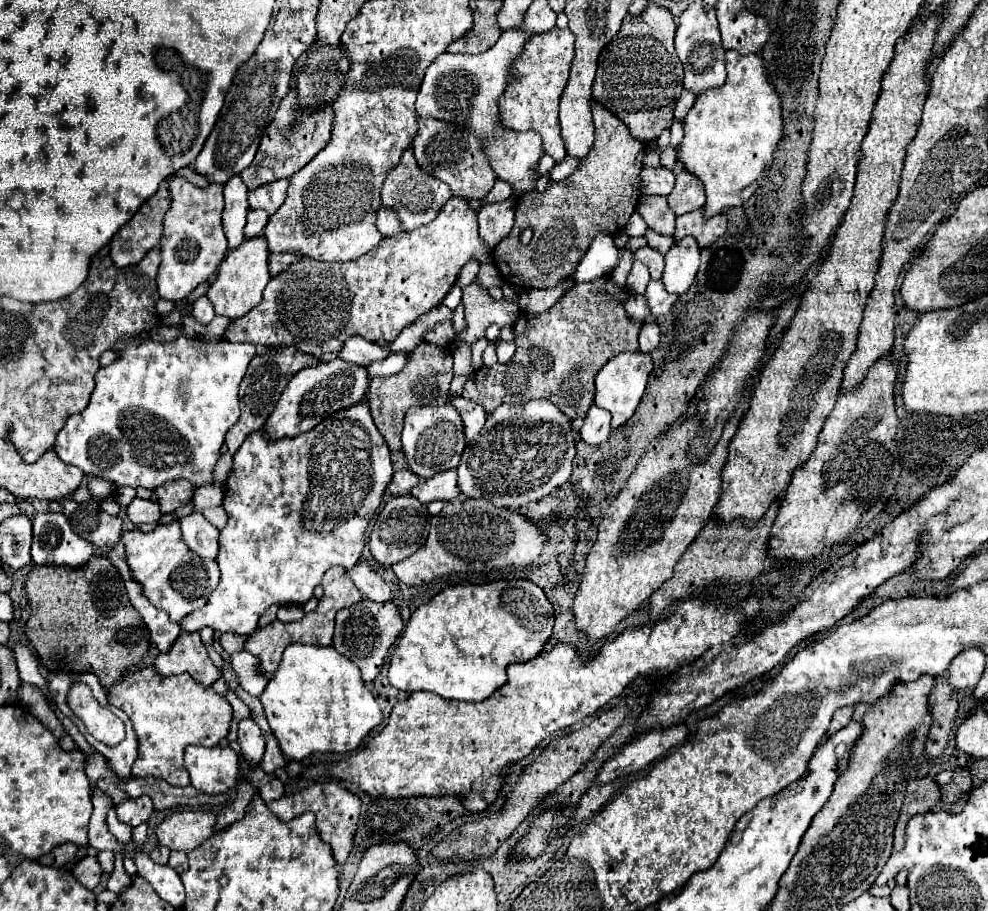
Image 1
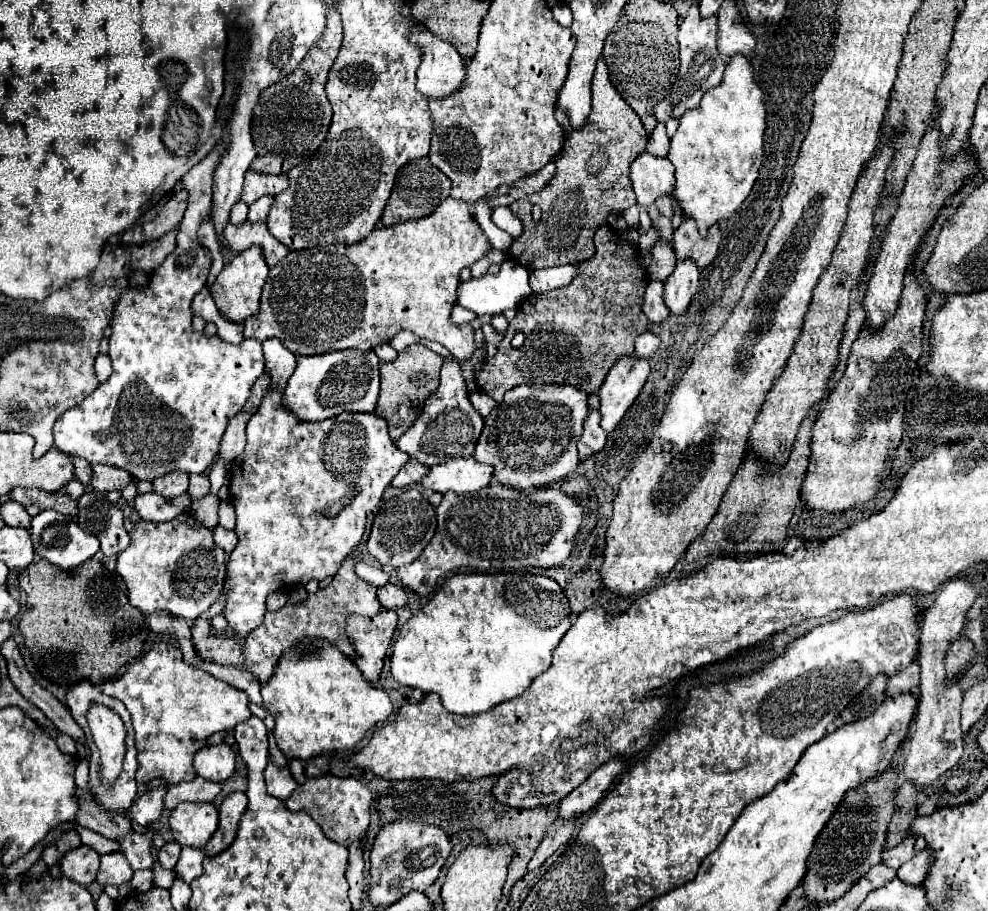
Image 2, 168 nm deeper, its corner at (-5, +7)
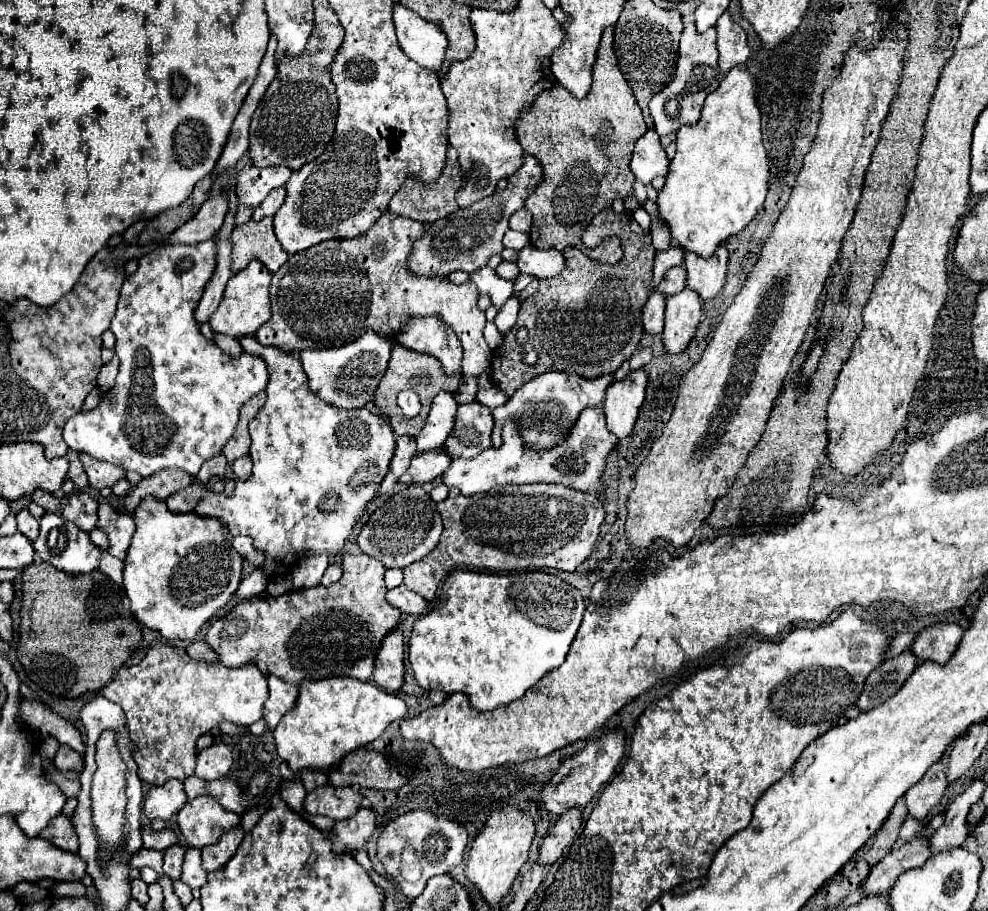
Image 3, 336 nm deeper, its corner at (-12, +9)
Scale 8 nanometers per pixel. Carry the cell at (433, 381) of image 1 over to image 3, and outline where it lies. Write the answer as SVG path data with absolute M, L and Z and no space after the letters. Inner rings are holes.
M397 344L397 346L393 346L391 358L389 358L389 366L387 366L387 372L385 372L383 380L381 380L381 386L377 388L375 404L379 406L381 414L387 416L387 420L389 420L389 424L391 424L395 436L405 436L405 434L407 434L407 436L417 436L417 434L421 432L425 420L427 420L427 414L429 414L431 404L433 404L433 398L435 398L441 390L445 390L445 392L455 392L457 386L459 386L459 380L461 380L459 374L447 376L447 374L443 372L443 366L441 366L441 362L439 362L437 358L427 356L427 354L417 354L415 350L409 350L409 348L401 346L401 344ZM401 390L413 390L413 392L417 392L419 398L421 398L423 408L421 408L421 412L419 412L415 418L405 418L403 412L401 412L401 408L397 406L397 396L399 396Z

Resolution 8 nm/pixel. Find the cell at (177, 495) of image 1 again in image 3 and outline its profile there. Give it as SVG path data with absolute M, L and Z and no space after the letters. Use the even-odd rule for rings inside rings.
M159 470L157 474L143 478L137 486L129 490L125 496L125 508L127 512L133 512L145 496L155 496L157 500L167 500L171 494L187 488L193 482L189 474L183 470Z

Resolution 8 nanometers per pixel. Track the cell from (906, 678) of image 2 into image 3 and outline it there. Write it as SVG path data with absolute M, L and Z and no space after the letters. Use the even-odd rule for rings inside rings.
M935 624L919 632L915 644L911 646L911 652L917 656L919 662L931 660L941 666L949 662L949 658L959 648L963 628L959 624Z

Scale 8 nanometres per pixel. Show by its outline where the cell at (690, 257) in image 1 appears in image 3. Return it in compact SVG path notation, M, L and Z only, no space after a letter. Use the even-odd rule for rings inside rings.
M689 286L673 294L673 298L667 298L663 330L663 344L667 352L679 354L687 348L699 324L699 318L701 318L701 298Z

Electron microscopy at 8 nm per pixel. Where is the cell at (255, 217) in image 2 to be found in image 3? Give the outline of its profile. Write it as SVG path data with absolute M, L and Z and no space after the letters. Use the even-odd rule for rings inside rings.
M281 186L281 188L273 190L273 192L265 198L265 202L261 202L261 206L257 206L257 208L253 210L253 220L261 220L263 216L275 216L275 212L281 208L283 200L285 200L285 188Z

